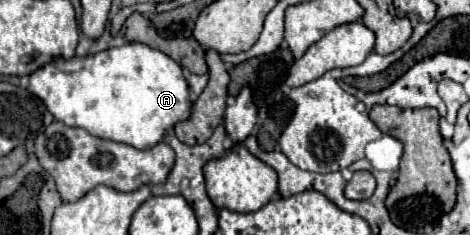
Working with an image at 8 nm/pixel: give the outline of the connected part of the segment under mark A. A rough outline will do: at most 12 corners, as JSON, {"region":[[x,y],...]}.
{"region":[[144,43],[30,75],[56,121],[150,149],[190,119],[182,67]]}

